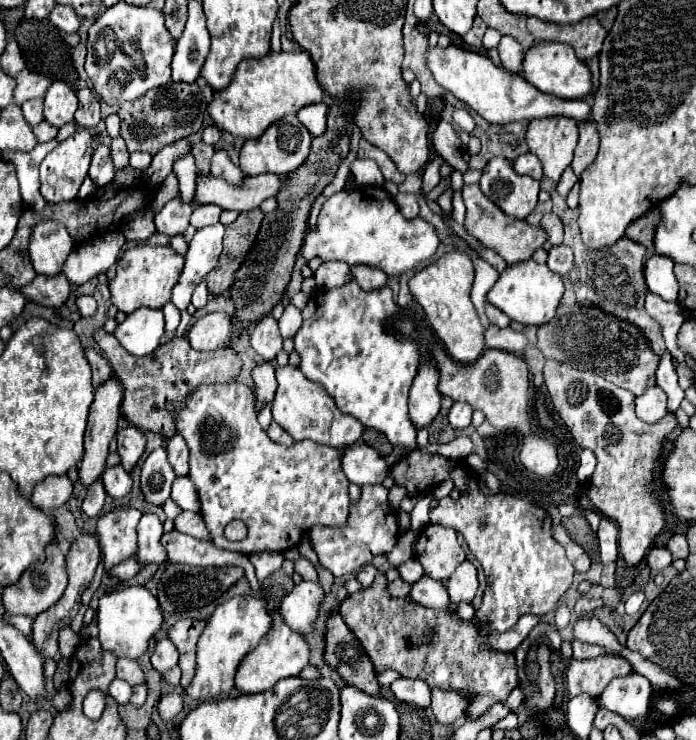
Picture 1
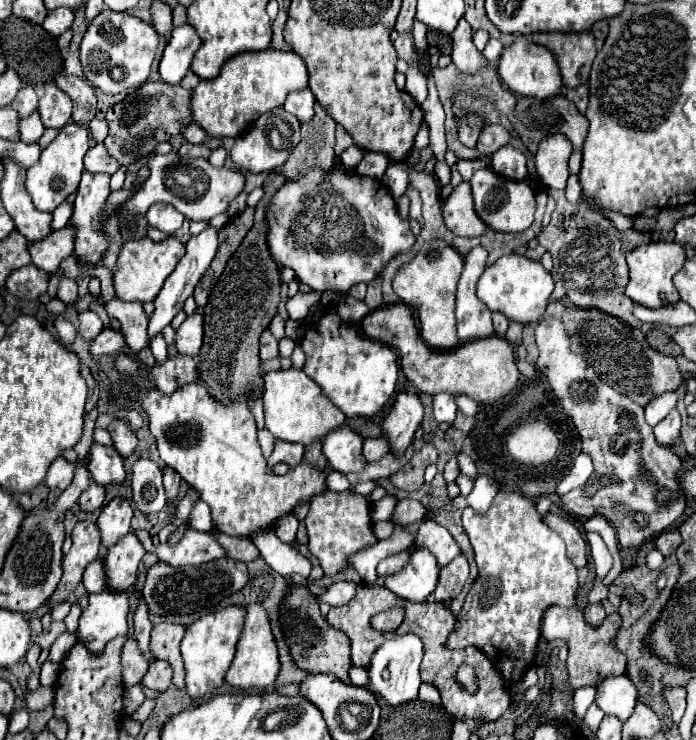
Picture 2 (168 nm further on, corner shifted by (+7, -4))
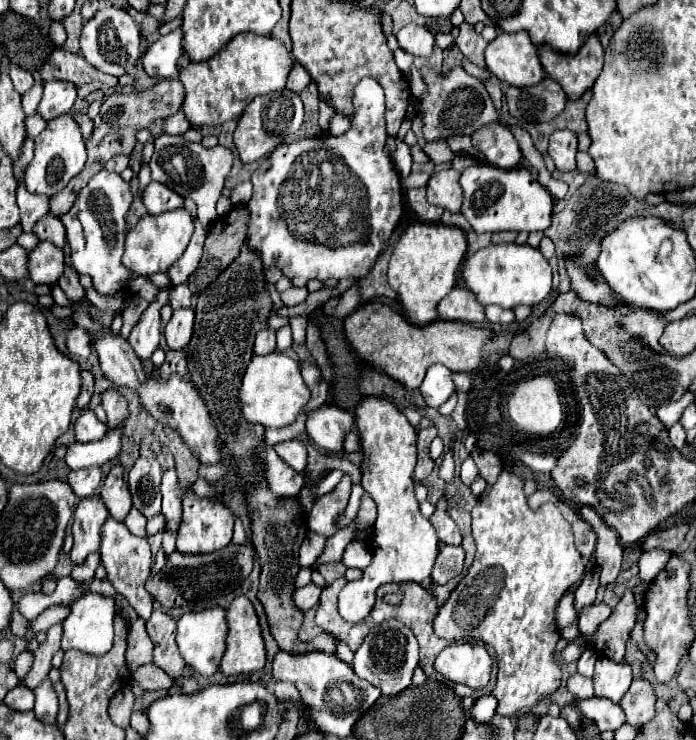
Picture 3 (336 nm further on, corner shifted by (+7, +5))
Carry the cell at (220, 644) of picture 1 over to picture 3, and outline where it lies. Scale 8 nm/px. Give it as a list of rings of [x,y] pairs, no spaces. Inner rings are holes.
[[[212,608],[202,612],[186,612],[178,618],[176,626],[176,644],[180,648],[186,664],[194,666],[200,676],[212,676],[218,670],[224,652],[224,636],[226,636],[226,612],[224,608]]]

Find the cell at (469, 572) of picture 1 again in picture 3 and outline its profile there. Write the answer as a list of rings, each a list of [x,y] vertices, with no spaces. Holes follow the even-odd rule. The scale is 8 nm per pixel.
[[[442,544],[436,564],[432,568],[432,582],[436,584],[446,584],[454,576],[458,576],[464,568],[464,550],[462,546],[450,546]]]

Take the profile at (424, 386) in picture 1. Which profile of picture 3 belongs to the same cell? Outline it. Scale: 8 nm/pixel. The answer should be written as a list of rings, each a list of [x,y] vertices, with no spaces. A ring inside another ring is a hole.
[[[364,398],[356,406],[356,428],[360,436],[360,446],[364,452],[362,460],[362,488],[370,492],[372,500],[376,502],[378,516],[372,526],[372,536],[368,540],[370,550],[374,552],[372,562],[362,570],[362,576],[358,580],[348,582],[340,596],[338,596],[338,612],[346,622],[362,622],[373,609],[376,602],[376,588],[386,582],[426,582],[432,572],[432,564],[438,556],[438,538],[434,532],[434,526],[428,518],[420,514],[420,504],[414,496],[414,480],[412,472],[416,466],[416,430],[406,420],[406,416],[386,398]]]

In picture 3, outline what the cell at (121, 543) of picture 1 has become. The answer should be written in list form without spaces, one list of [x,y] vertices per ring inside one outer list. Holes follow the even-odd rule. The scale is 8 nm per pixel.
[[[120,462],[114,464],[112,470],[108,472],[102,488],[100,488],[100,496],[102,496],[110,516],[116,518],[116,520],[124,520],[124,516],[132,508],[132,498],[130,498],[130,492],[128,492],[128,484],[124,482],[122,474],[124,474],[124,466]]]

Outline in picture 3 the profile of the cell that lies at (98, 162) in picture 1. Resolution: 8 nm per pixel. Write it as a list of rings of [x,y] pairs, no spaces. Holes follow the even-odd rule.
[[[100,170],[78,194],[74,206],[60,218],[66,228],[66,240],[70,244],[70,260],[78,274],[88,274],[92,278],[94,290],[102,296],[116,296],[118,292],[126,292],[126,284],[136,276],[122,264],[124,254],[124,238],[126,238],[126,214],[132,204],[130,184],[120,178],[120,174],[112,174],[108,170]]]

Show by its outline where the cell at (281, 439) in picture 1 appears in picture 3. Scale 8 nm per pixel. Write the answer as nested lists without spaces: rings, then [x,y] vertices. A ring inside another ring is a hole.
[[[284,440],[272,446],[276,450],[276,454],[294,470],[294,472],[302,472],[306,468],[306,446],[300,440]]]

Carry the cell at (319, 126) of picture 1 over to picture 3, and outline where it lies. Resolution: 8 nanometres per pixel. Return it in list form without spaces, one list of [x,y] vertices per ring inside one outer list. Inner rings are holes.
[[[294,62],[290,68],[290,74],[288,74],[286,88],[292,92],[302,92],[302,88],[306,88],[306,84],[310,84],[310,80],[312,80],[310,74],[298,62]]]

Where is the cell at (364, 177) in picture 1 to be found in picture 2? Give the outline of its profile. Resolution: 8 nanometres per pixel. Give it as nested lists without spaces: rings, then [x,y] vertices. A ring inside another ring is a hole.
[[[356,147],[346,149],[346,151],[340,155],[342,165],[344,165],[344,167],[348,167],[348,169],[356,169],[356,167],[360,165],[360,161],[362,161],[362,159],[364,159],[364,153],[362,153],[360,149],[356,149]]]

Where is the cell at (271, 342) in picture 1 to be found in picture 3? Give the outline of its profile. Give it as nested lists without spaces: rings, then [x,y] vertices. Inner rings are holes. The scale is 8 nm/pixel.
[[[270,328],[260,330],[258,336],[256,336],[256,342],[254,342],[254,352],[256,354],[268,354],[268,352],[274,352],[274,350],[276,350],[274,330],[270,330]]]

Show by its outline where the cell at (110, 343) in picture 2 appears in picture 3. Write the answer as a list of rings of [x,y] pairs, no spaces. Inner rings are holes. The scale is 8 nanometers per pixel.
[[[76,326],[66,336],[66,348],[74,356],[88,358],[90,356],[90,348],[92,348],[92,340],[88,340],[88,332],[84,332],[80,326]]]

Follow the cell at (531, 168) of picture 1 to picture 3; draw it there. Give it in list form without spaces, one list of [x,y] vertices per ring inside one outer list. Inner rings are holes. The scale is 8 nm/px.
[[[500,122],[478,128],[472,136],[472,144],[486,156],[486,160],[498,168],[514,168],[520,164],[522,152],[514,134]]]

